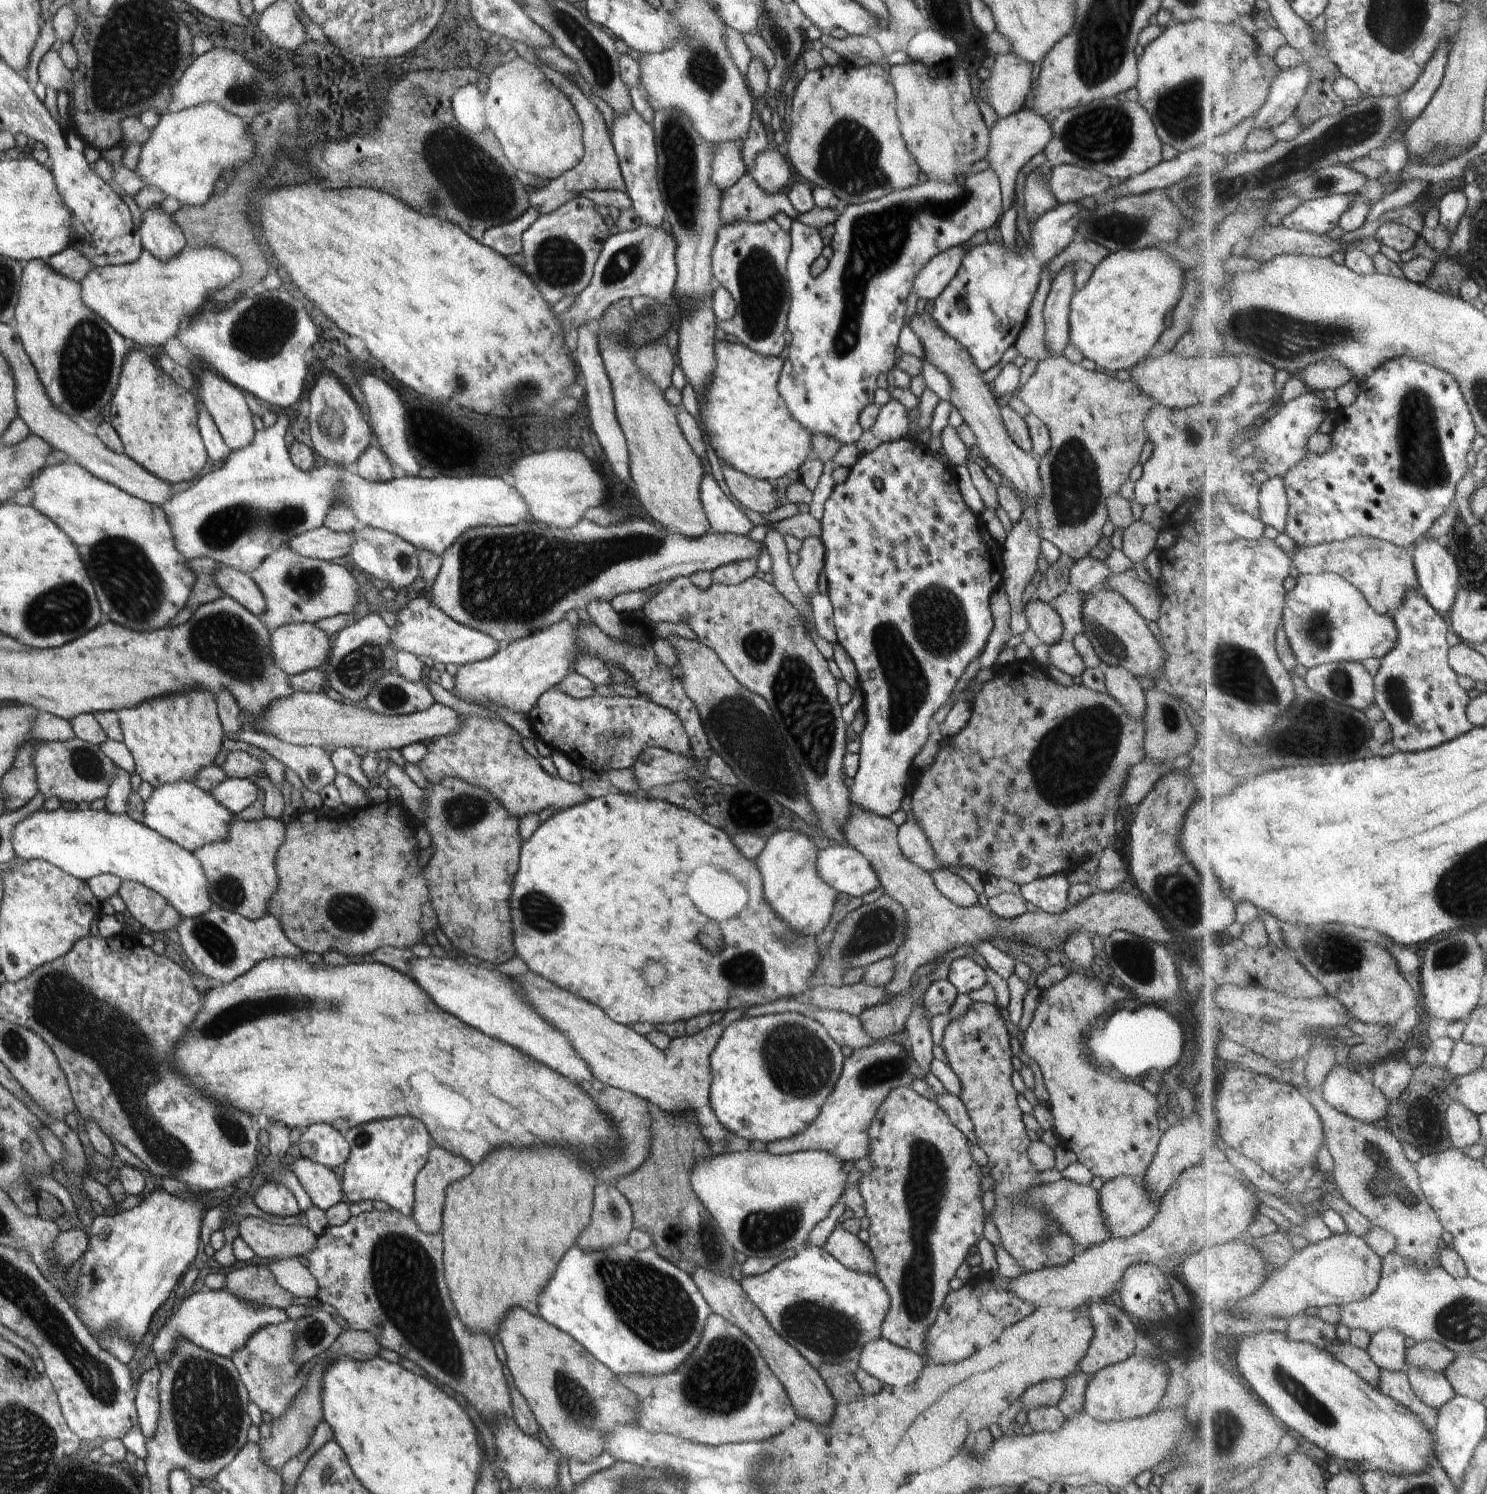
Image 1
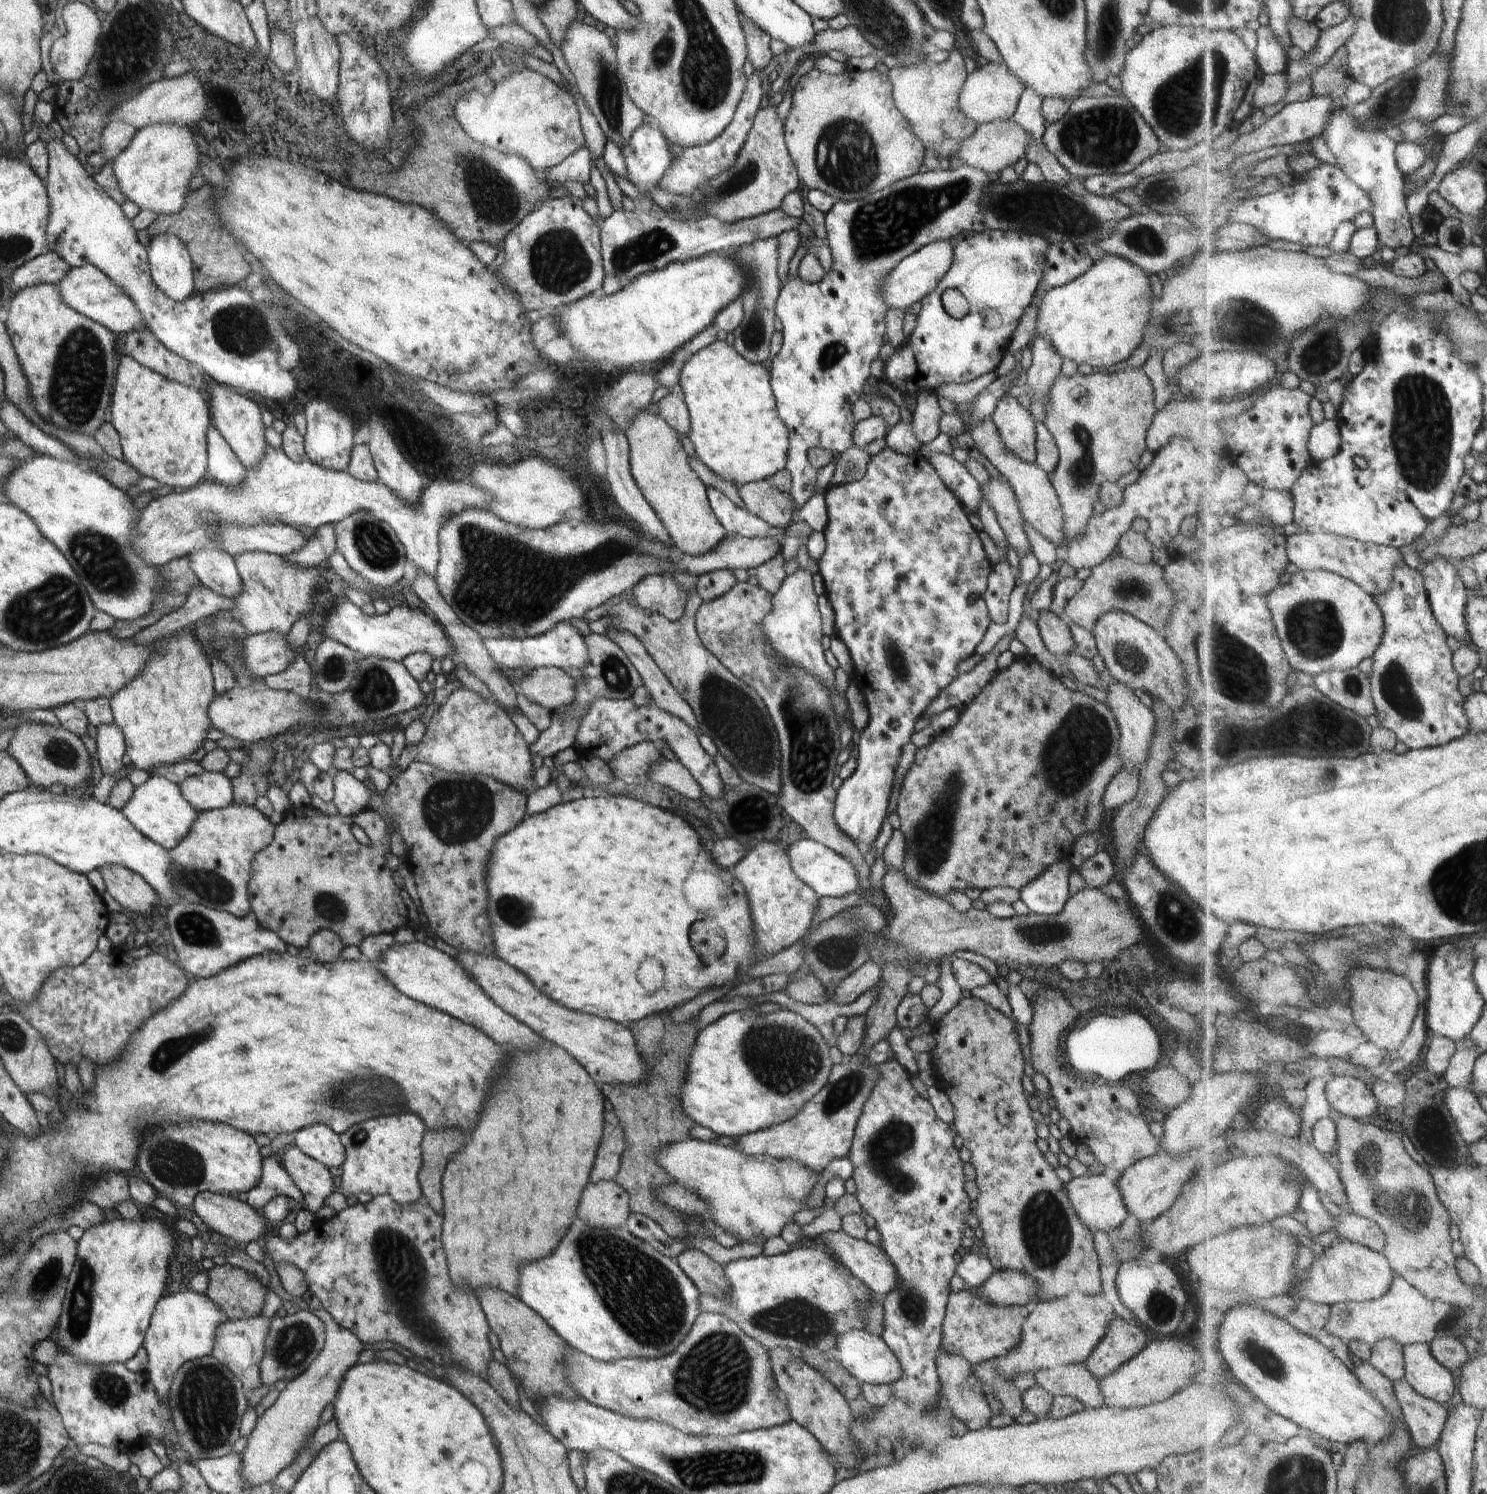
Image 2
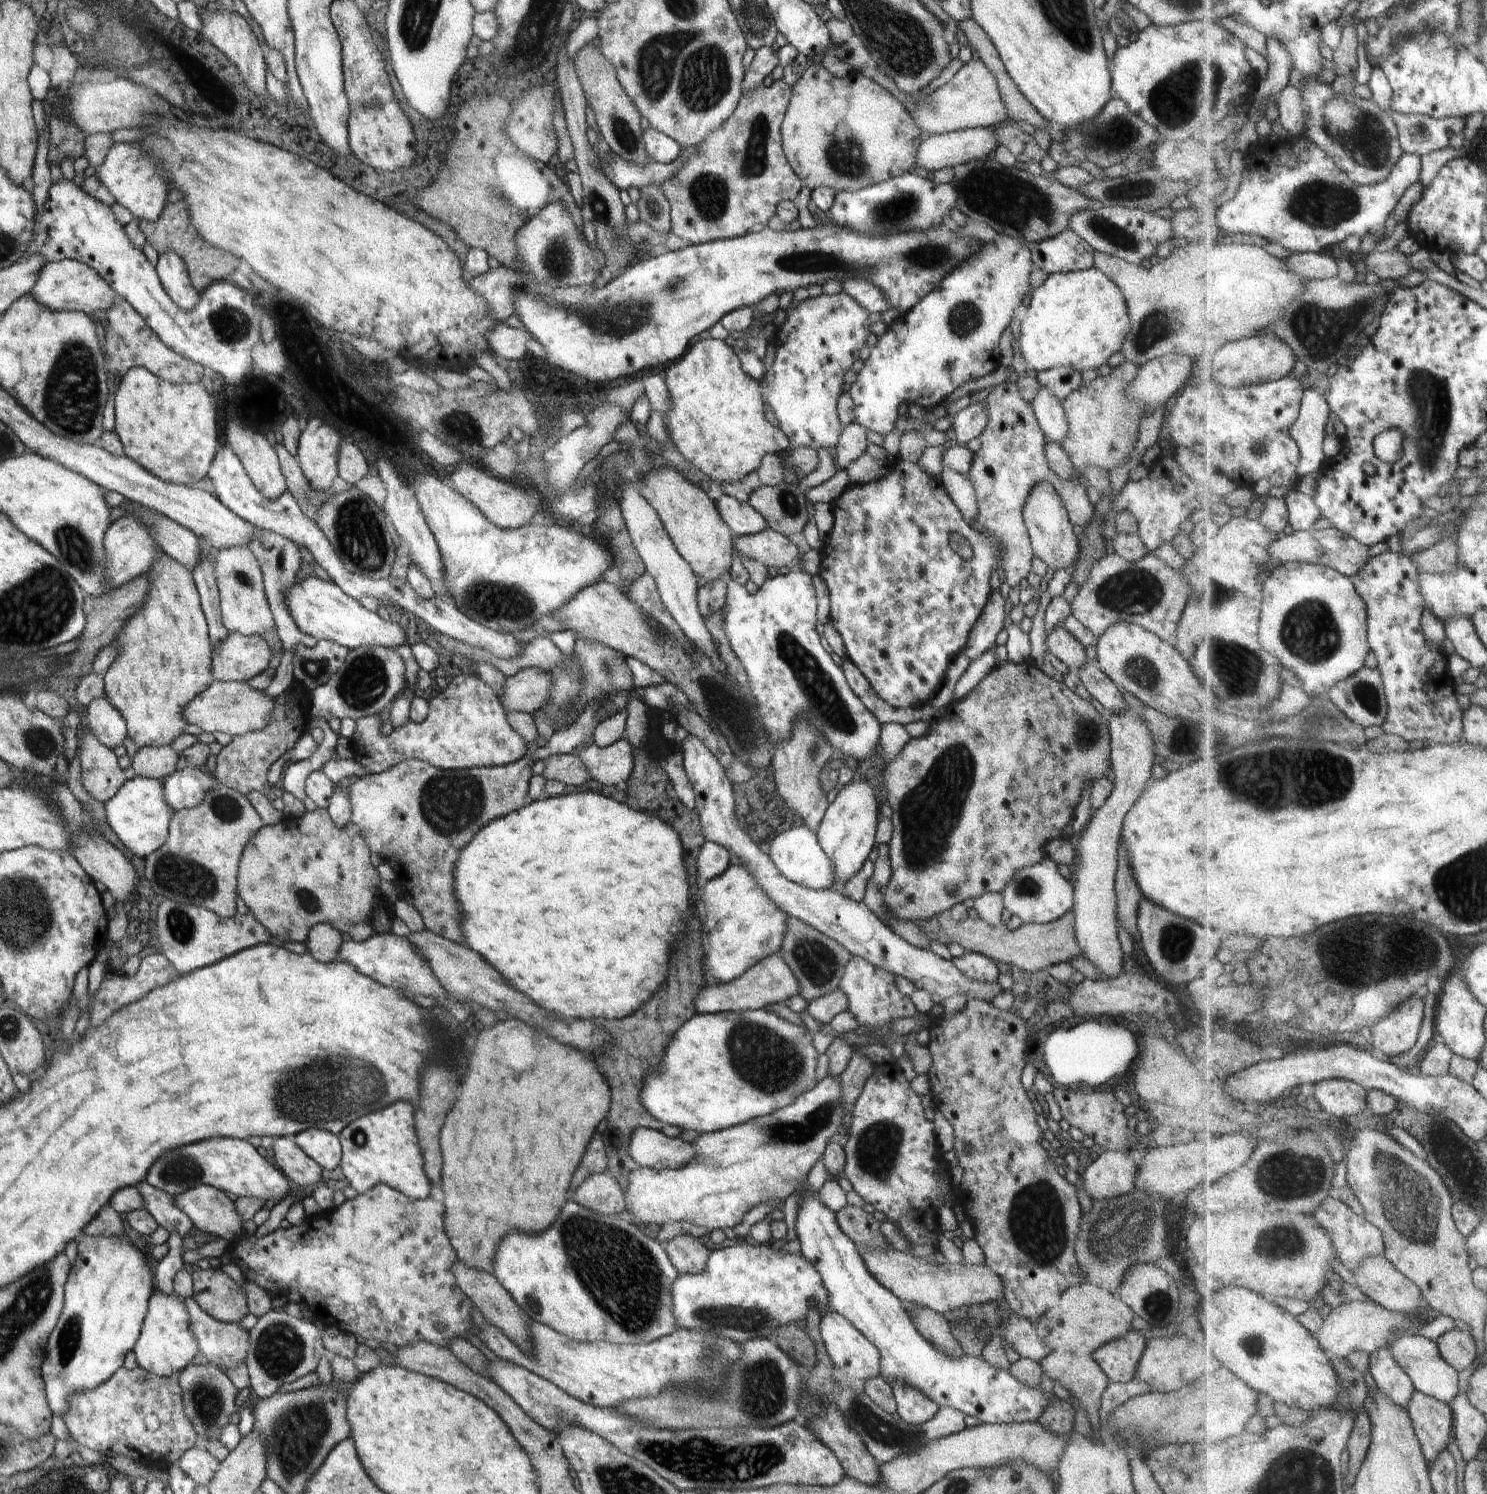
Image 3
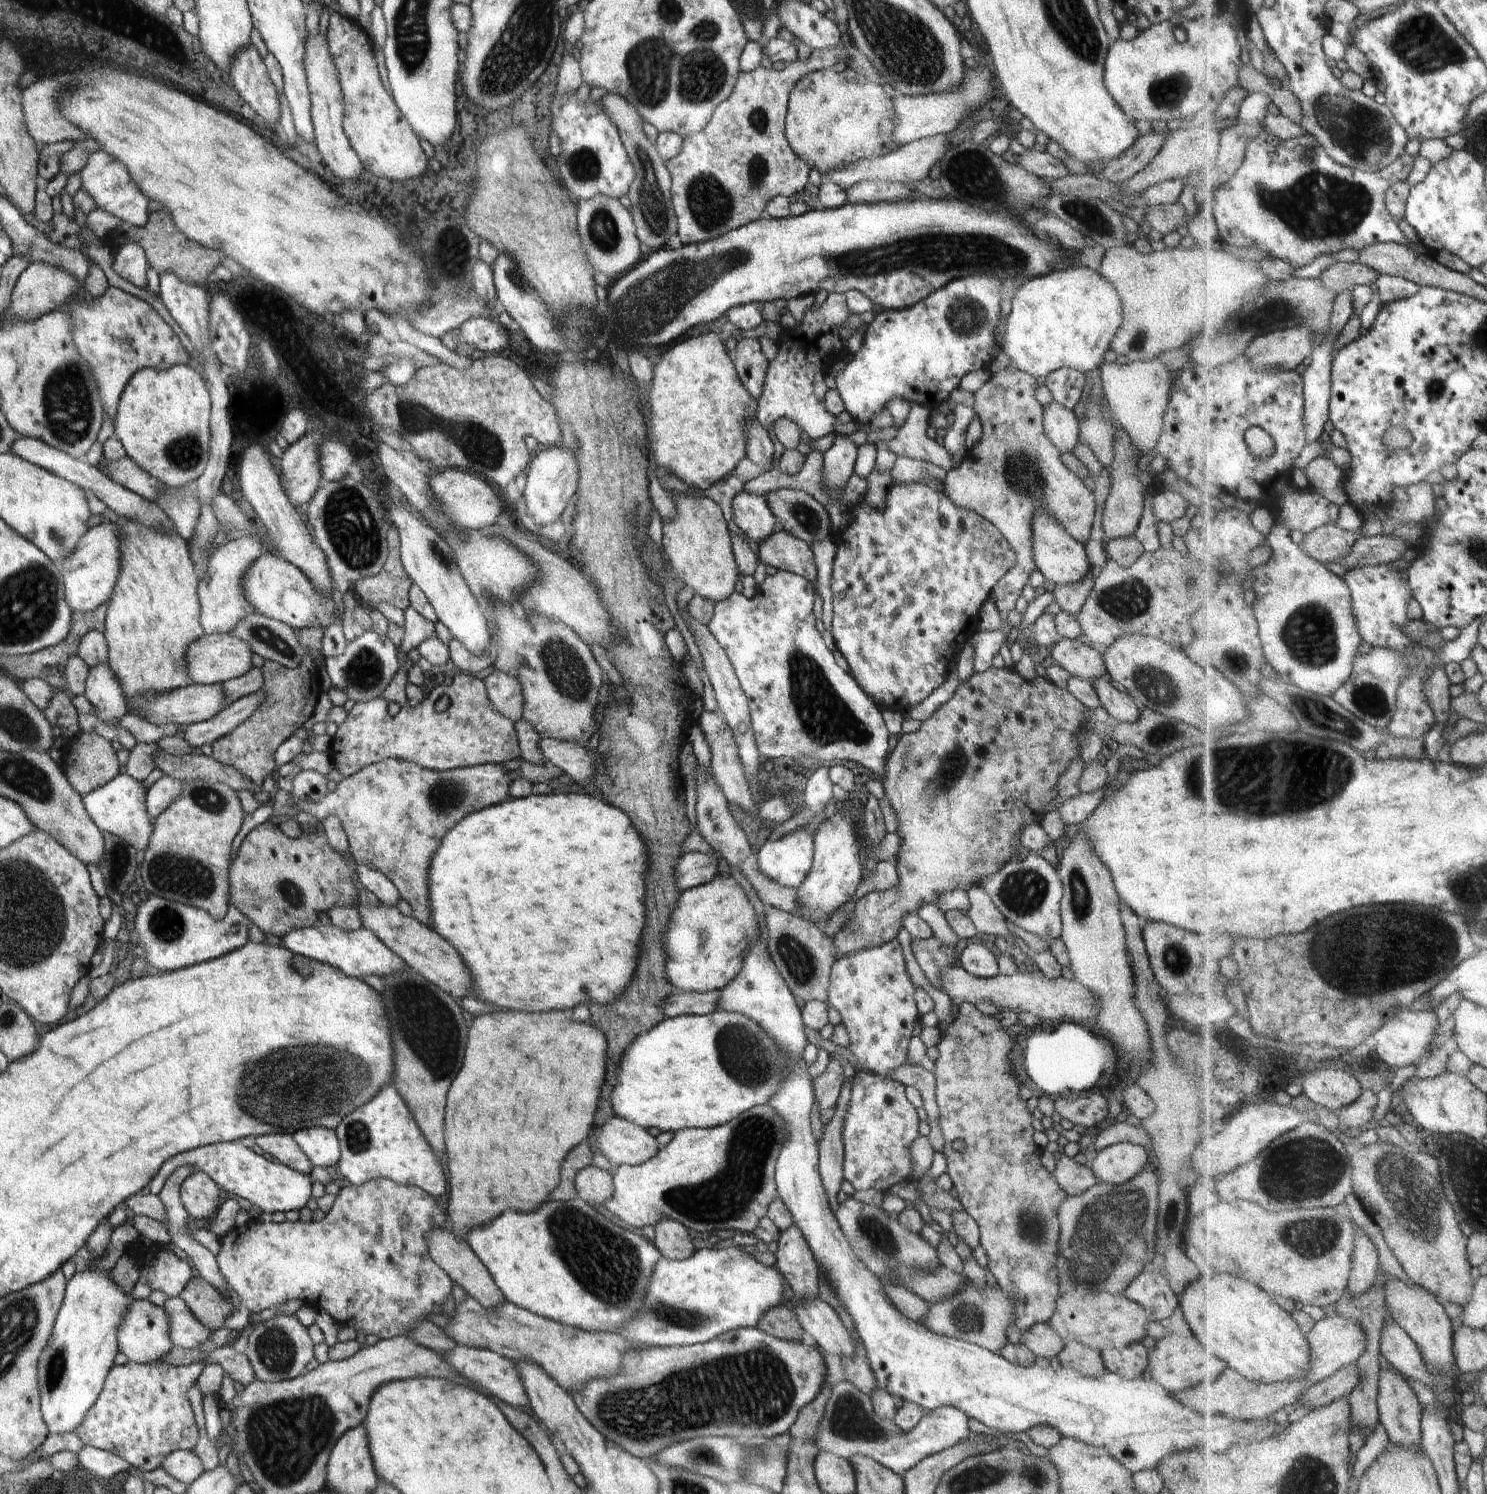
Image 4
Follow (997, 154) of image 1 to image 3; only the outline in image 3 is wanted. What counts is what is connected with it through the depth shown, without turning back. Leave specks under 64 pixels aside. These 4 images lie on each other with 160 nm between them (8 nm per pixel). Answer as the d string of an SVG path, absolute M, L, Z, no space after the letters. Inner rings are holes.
M984 127L925 136L916 153L915 167L922 166L934 173L944 166L952 168L986 158L994 154L999 145L995 130Z

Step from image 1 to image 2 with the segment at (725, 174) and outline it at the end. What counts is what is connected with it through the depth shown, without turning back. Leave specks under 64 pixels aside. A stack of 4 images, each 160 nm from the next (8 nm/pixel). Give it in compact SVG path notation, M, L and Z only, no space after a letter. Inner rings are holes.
M756 70L746 78L746 86L744 86L744 94L738 102L738 107L734 112L732 123L726 126L726 129L719 138L712 140L709 144L704 144L696 147L682 147L681 153L677 156L675 163L669 168L667 173L659 182L659 188L664 188L672 194L682 194L684 197L690 197L700 184L704 184L706 180L712 180L714 176L722 174L724 170L730 170L730 166L734 166L732 162L736 162L736 156L740 154L746 136L752 128L752 122L756 117L756 112L760 109L762 104L762 72L764 70Z

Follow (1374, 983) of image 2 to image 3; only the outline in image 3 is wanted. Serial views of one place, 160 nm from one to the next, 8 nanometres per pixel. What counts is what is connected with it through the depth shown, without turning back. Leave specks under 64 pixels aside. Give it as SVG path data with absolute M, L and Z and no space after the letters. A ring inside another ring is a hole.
M1414 995L1402 1001L1390 1016L1371 1026L1376 1053L1390 1058L1412 1050L1423 1029L1425 1010L1425 999Z

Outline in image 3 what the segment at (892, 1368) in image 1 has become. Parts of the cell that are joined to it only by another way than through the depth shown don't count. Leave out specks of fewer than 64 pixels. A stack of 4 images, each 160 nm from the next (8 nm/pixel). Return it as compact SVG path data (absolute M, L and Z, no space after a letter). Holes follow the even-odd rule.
M830 1311L821 1318L819 1327L822 1342L830 1360L837 1372L843 1374L846 1380L860 1378L860 1380L866 1381L881 1376L880 1351L844 1316L838 1314L837 1311Z

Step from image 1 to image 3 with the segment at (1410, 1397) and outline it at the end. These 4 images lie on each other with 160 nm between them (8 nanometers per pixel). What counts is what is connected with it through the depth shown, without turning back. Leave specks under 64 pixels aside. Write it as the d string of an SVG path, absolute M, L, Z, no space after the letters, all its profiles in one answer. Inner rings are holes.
M1417 1390L1407 1409L1423 1443L1425 1457L1430 1464L1437 1461L1453 1438L1455 1414L1451 1404Z

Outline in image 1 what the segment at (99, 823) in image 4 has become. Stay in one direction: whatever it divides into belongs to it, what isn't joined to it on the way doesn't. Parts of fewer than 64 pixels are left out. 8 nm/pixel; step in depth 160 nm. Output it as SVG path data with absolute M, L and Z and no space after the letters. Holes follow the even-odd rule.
M186 781L154 789L152 798L144 804L145 814L142 824L191 852L204 845L227 839L229 826L236 816L222 806L210 791Z

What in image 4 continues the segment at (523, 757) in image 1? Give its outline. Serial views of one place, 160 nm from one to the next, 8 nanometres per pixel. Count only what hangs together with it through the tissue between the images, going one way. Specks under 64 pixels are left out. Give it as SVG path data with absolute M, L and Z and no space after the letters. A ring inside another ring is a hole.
M470 672L457 673L450 685L433 684L422 704L416 708L407 705L394 717L388 713L388 704L383 697L370 702L356 703L346 720L338 727L335 737L332 738L333 748L329 754L334 766L343 776L352 776L363 768L387 758L412 761L428 770L447 771L486 763L502 766L504 762L521 756L515 724L492 706L484 681ZM442 696L450 700L450 705L446 711L438 712L436 702Z

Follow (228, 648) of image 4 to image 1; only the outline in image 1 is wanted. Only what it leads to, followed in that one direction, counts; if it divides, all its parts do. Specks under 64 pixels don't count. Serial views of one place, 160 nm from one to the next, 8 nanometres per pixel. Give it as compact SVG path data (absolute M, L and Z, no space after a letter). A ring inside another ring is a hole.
M290 623L274 628L270 634L276 664L290 676L320 668L333 647L328 634L316 623Z

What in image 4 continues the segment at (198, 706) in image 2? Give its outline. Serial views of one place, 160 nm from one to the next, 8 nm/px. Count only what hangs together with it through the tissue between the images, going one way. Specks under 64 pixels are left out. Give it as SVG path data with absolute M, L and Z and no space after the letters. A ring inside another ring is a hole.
M120 518L116 519L116 524L119 526L121 571L108 600L103 632L109 650L110 670L120 683L127 702L194 685L187 671L188 647L206 634L200 622L201 608L197 595L200 578L191 561L187 541L174 529L170 533L161 533Z

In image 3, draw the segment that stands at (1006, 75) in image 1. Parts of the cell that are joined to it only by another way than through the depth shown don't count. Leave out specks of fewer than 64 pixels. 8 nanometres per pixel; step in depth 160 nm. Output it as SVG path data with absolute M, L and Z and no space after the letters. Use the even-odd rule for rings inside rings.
M973 59L962 67L949 83L936 89L924 100L916 102L912 116L923 137L974 127L998 128L1010 121L996 77L981 60Z

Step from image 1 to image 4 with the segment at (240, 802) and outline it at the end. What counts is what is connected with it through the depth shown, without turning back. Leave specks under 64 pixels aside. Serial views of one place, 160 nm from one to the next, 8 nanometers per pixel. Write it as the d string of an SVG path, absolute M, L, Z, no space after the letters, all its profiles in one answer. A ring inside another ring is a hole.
M165 775L156 781L148 790L145 807L150 815L151 821L163 813L182 794L183 782Z

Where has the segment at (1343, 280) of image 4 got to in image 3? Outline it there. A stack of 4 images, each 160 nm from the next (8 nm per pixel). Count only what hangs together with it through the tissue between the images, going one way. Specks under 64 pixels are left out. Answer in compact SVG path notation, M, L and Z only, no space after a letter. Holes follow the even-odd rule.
M1399 250L1372 252L1366 256L1368 270L1377 274L1380 279L1396 279L1400 281L1406 278L1415 266L1410 257Z

